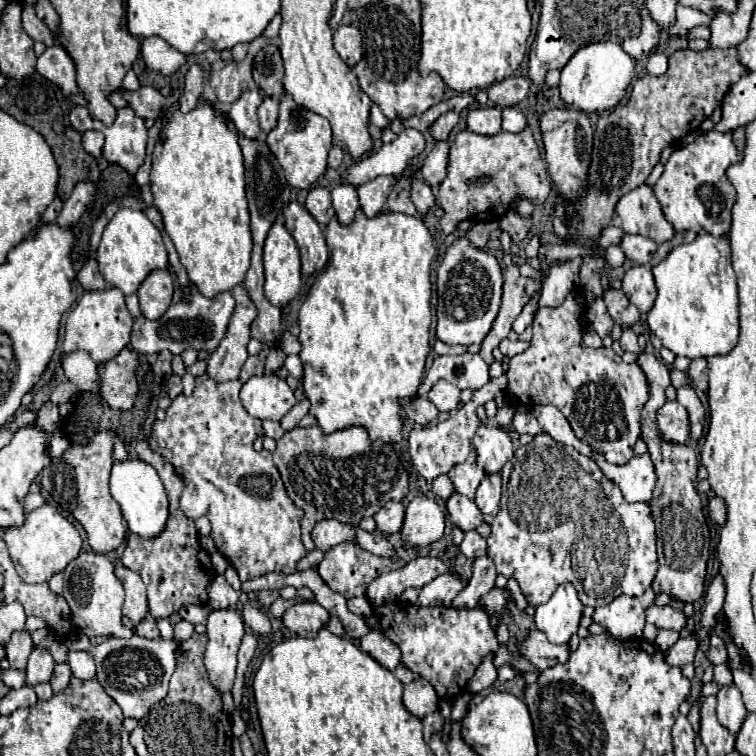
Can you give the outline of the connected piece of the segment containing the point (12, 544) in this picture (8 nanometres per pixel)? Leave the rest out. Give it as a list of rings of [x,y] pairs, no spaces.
[[[44,504],[26,514],[26,522],[20,528],[8,528],[4,534],[12,562],[16,564],[18,576],[28,584],[44,584],[54,574],[64,572],[66,566],[78,558],[82,548],[80,532],[52,506]]]

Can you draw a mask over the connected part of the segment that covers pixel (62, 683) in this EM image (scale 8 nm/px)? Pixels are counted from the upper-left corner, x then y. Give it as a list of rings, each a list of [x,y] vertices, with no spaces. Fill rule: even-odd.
[[[64,662],[64,664],[56,664],[54,674],[52,674],[52,680],[50,680],[52,690],[54,690],[54,692],[62,692],[62,690],[68,686],[70,676],[72,676],[72,672],[70,672],[70,666],[68,666],[66,662]]]

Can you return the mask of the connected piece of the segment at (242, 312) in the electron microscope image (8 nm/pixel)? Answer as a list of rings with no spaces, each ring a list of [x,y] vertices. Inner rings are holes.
[[[234,286],[232,296],[236,300],[236,310],[230,318],[226,336],[208,358],[208,376],[216,382],[238,378],[240,368],[248,358],[246,346],[250,342],[250,324],[256,318],[256,306],[242,286]]]

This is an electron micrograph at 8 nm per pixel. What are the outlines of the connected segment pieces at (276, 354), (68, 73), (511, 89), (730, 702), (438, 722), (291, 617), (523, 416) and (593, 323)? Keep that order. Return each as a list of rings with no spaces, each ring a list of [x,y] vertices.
[[[272,348],[268,358],[266,358],[266,362],[264,362],[266,374],[274,374],[284,364],[284,358],[286,358],[286,354],[282,352],[282,348]]]
[[[54,44],[54,46],[46,48],[46,52],[38,58],[36,70],[44,78],[54,82],[66,96],[78,92],[74,62],[72,62],[68,52],[60,44]]]
[[[510,76],[502,82],[494,82],[488,88],[488,98],[496,106],[514,106],[528,96],[530,82],[520,76]]]
[[[736,684],[722,686],[718,692],[718,722],[736,734],[740,730],[746,714],[748,714],[748,710],[742,702],[742,694],[740,694],[738,686]]]
[[[440,712],[428,714],[428,716],[422,720],[422,724],[424,724],[424,740],[428,742],[434,732],[442,730],[442,716],[440,716]]]
[[[304,602],[288,608],[282,616],[282,624],[296,636],[316,638],[318,630],[328,622],[328,612],[316,602]]]
[[[530,412],[514,414],[514,420],[512,420],[508,430],[516,430],[518,434],[532,434],[532,436],[542,434],[542,426],[538,424],[538,420]]]
[[[598,298],[592,306],[588,306],[586,310],[586,316],[588,316],[588,322],[590,322],[590,328],[600,336],[600,338],[606,338],[610,336],[612,328],[614,328],[614,322],[602,302],[602,298]]]

